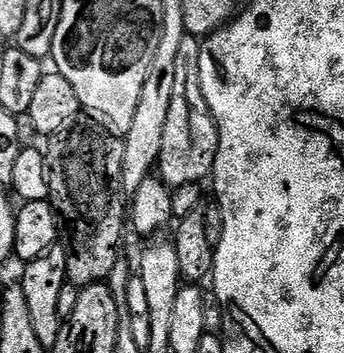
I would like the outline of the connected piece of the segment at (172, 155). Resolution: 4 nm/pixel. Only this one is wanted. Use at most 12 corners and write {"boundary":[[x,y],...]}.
{"boundary":[[200,41],[178,47],[158,176],[203,182],[218,131],[198,75]]}

